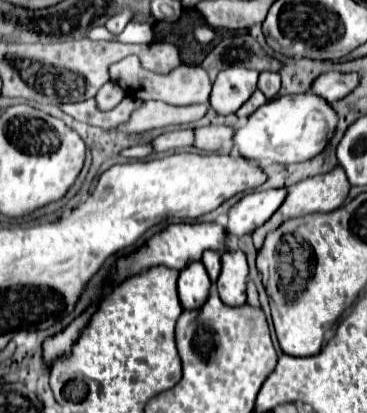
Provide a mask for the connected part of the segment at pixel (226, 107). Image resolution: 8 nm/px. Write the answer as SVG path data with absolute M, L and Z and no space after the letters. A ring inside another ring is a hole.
M232 67L232 69L220 71L210 95L212 109L220 115L236 113L238 107L246 103L246 97L252 95L257 89L258 77L259 73L244 67ZM220 93L224 97L220 97Z

